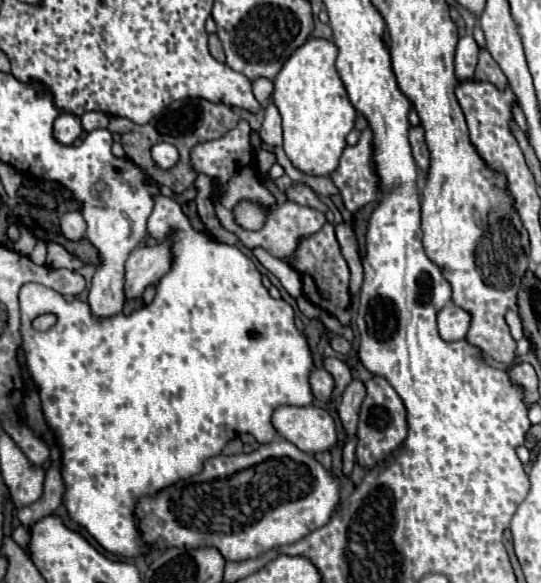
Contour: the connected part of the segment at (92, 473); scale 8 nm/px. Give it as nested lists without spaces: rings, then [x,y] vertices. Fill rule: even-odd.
[[[156,196],[156,206],[148,218],[148,234],[154,236],[158,242],[170,240],[172,244],[172,268],[170,272],[166,272],[160,282],[156,284],[156,298],[150,306],[140,308],[138,312],[124,316],[118,314],[114,318],[108,320],[96,320],[90,314],[90,308],[86,302],[74,300],[68,302],[62,294],[52,292],[52,288],[44,288],[42,284],[30,282],[24,284],[20,288],[20,314],[22,314],[22,348],[26,352],[26,360],[28,360],[28,370],[34,378],[34,382],[40,386],[40,398],[42,398],[42,412],[44,418],[48,422],[48,426],[54,430],[58,446],[62,450],[62,460],[64,460],[64,468],[62,468],[62,478],[66,482],[66,494],[64,494],[64,504],[68,508],[68,514],[72,520],[76,520],[80,526],[84,526],[98,542],[102,548],[106,548],[112,554],[122,554],[122,556],[138,556],[140,548],[148,550],[144,546],[144,542],[140,540],[140,534],[136,530],[136,520],[134,520],[134,504],[140,496],[144,494],[154,494],[158,490],[162,490],[164,486],[170,486],[178,480],[184,480],[192,474],[198,474],[202,470],[202,462],[206,458],[218,456],[222,452],[222,416],[224,416],[224,444],[228,440],[232,440],[238,434],[252,434],[260,444],[272,442],[276,436],[276,430],[270,422],[272,412],[278,406],[308,406],[312,404],[312,392],[310,392],[310,384],[308,384],[308,374],[314,368],[312,364],[312,356],[310,356],[310,348],[306,338],[302,336],[300,330],[296,330],[294,326],[294,310],[290,304],[286,304],[284,300],[274,300],[270,298],[268,290],[262,286],[260,282],[260,272],[256,270],[254,262],[244,256],[236,246],[224,244],[214,240],[212,236],[208,236],[202,230],[194,230],[188,222],[188,218],[184,216],[182,208],[178,202],[174,202],[172,198],[166,196]],[[42,314],[54,314],[58,320],[56,324],[46,330],[46,332],[38,332],[32,328],[32,322],[36,316]]]

